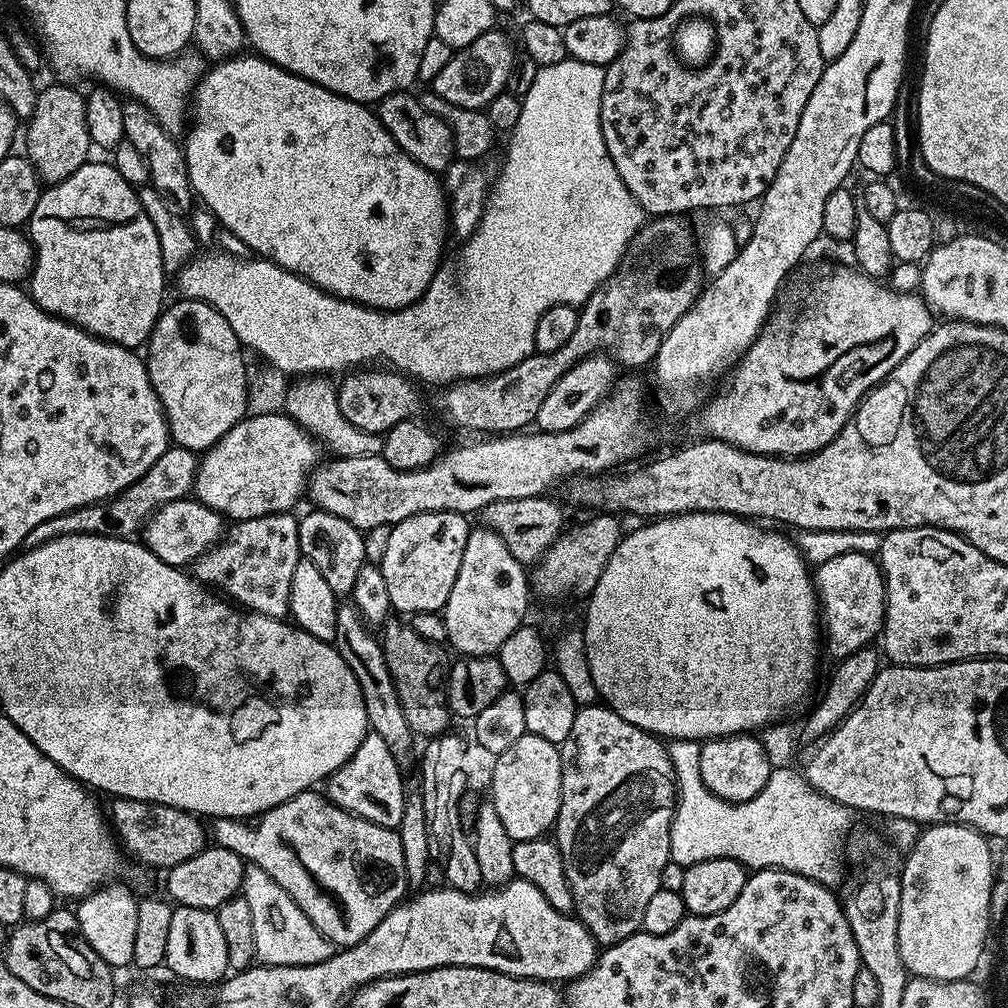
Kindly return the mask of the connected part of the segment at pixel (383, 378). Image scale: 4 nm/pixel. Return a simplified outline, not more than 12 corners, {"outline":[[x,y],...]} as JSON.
{"outline":[[352,370],[336,401],[358,430],[409,419],[420,392],[395,370]]}

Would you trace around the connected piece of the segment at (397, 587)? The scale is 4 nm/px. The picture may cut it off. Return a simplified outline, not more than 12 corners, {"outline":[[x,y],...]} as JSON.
{"outline":[[467,515],[392,525],[379,565],[397,613],[440,612]]}

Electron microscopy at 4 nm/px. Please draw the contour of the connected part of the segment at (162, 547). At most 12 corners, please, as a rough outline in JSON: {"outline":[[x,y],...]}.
{"outline":[[201,500],[166,502],[142,529],[162,562],[187,569],[222,540],[226,520]]}

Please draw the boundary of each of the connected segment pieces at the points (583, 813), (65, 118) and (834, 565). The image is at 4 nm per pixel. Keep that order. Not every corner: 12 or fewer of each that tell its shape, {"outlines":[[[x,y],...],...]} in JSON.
{"outlines":[[[607,704],[560,748],[554,839],[597,945],[670,860],[667,747]],[[52,82],[26,155],[51,186],[89,163],[85,93]],[[871,555],[815,565],[826,652],[869,647],[884,627]]]}

